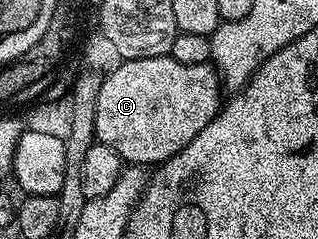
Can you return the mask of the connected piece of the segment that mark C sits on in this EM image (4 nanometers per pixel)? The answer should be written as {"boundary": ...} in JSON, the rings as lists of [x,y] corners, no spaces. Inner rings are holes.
{"boundary":[[[172,57],[128,58],[117,63],[119,66],[103,77],[100,96],[96,96],[95,139],[112,148],[122,157],[123,163],[143,168],[154,168],[167,162],[180,152],[208,124],[224,105],[222,79],[210,62],[204,64],[180,64]]]}

